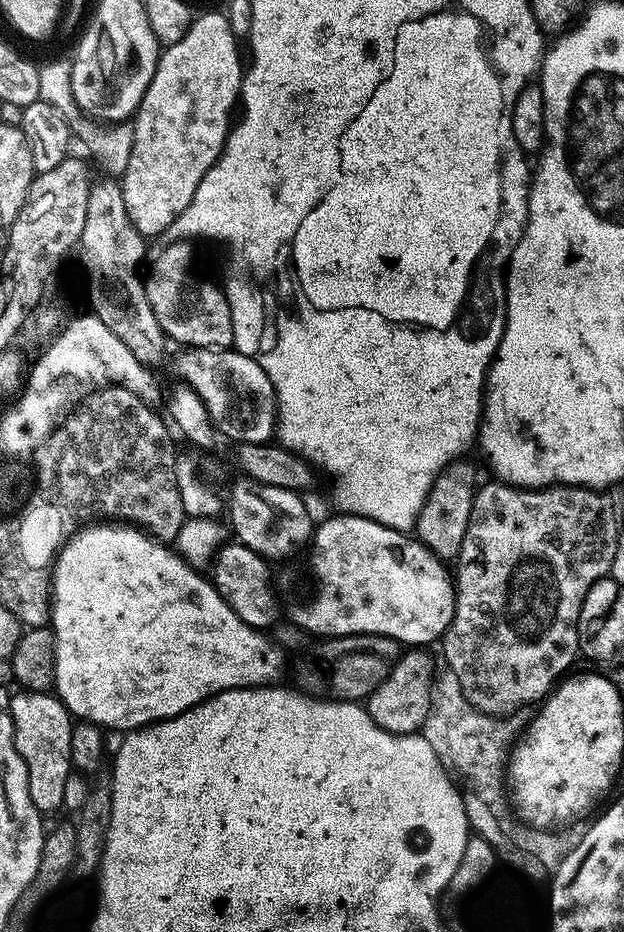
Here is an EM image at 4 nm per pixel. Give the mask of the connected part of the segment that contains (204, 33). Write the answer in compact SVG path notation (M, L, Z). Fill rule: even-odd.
M223 11L204 12L193 19L190 30L182 42L167 45L160 53L160 61L154 70L154 78L137 108L132 129L134 146L130 150L130 162L122 177L124 201L128 207L128 217L146 238L171 229L176 217L190 206L194 190L202 178L214 166L224 149L230 131L228 115L232 107L237 107L242 83L240 52L236 49L238 37L230 30L230 22Z

